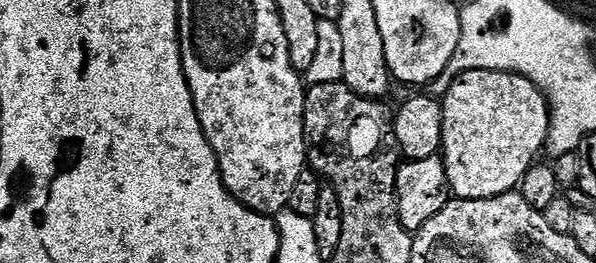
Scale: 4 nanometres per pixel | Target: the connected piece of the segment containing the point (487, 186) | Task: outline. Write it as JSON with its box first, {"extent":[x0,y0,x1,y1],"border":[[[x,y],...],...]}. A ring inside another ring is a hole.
{"extent":[441,70,549,200],"border":[[[471,70],[458,76],[441,100],[441,152],[449,191],[458,200],[495,198],[520,185],[549,141],[549,104],[527,78],[515,72]]]}

